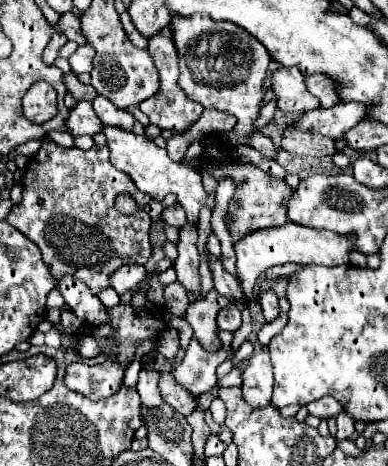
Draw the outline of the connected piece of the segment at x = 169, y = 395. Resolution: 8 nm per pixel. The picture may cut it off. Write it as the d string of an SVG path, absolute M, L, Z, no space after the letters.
M162 374L158 386L162 392L162 400L166 404L170 404L176 412L180 412L182 416L190 416L196 410L196 400L192 398L192 394L188 390L184 390L182 386L178 386L174 382L172 374Z

